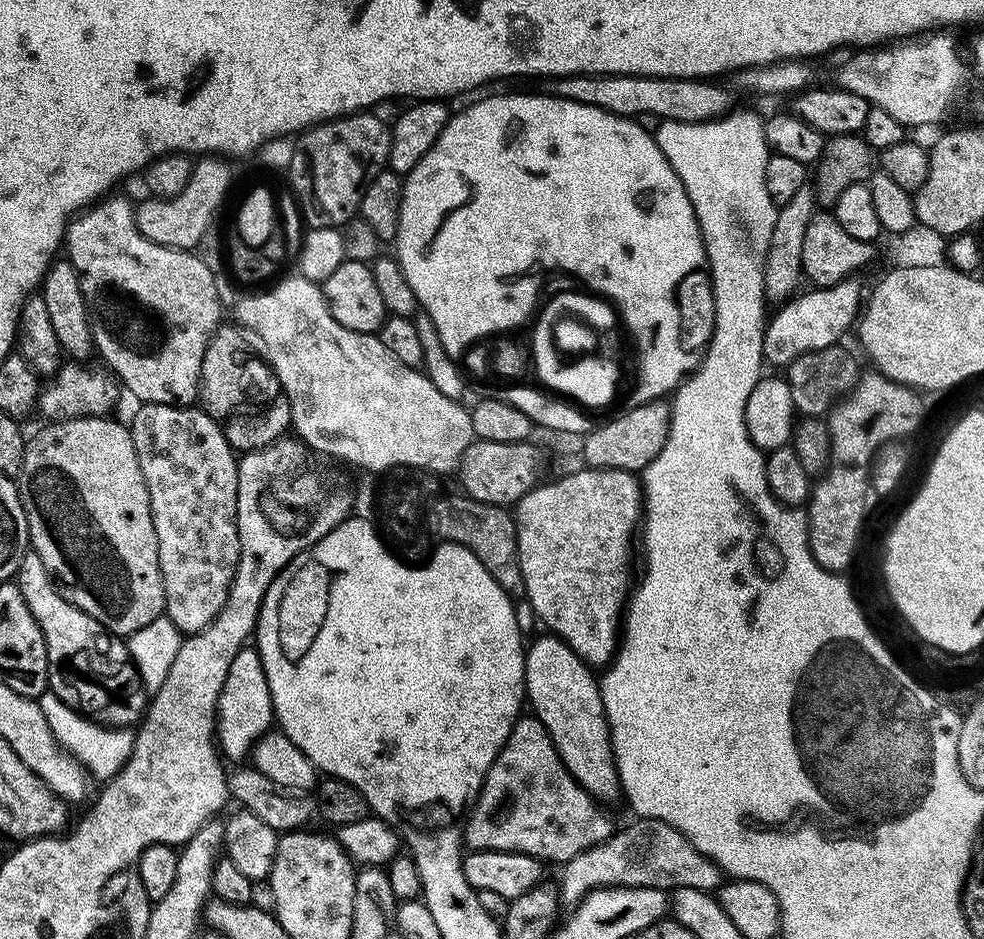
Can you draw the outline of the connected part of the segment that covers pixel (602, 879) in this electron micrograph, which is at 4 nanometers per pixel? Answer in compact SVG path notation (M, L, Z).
M633 819L633 824L628 824L624 829L613 831L607 840L601 844L590 846L582 850L574 858L563 861L558 879L560 899L565 905L575 906L583 900L587 892L596 888L663 888L675 890L680 887L693 887L709 893L715 893L720 885L725 883L726 873L719 864L715 864L709 856L703 856L700 851L690 843L674 826L661 820Z

